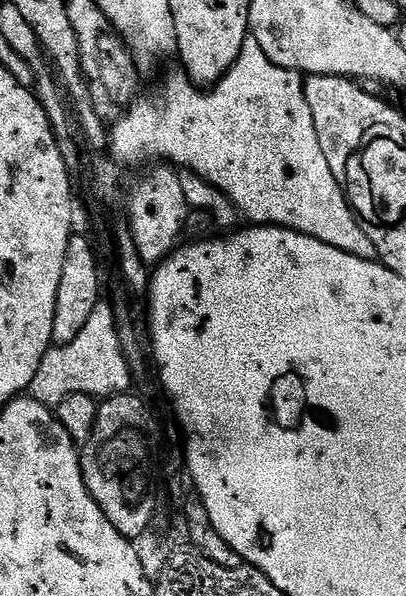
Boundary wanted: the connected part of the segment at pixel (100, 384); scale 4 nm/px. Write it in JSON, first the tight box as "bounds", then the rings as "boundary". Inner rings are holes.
{"bounds":[31,307,135,407],"boundary":[[[99,307],[91,311],[91,319],[87,319],[87,327],[75,335],[75,339],[66,345],[50,348],[49,354],[39,363],[39,371],[31,386],[31,393],[43,404],[56,407],[63,399],[76,393],[87,393],[92,397],[104,399],[116,393],[130,392],[135,378],[129,367],[129,360],[121,346],[117,334],[117,320],[112,308]]]}

